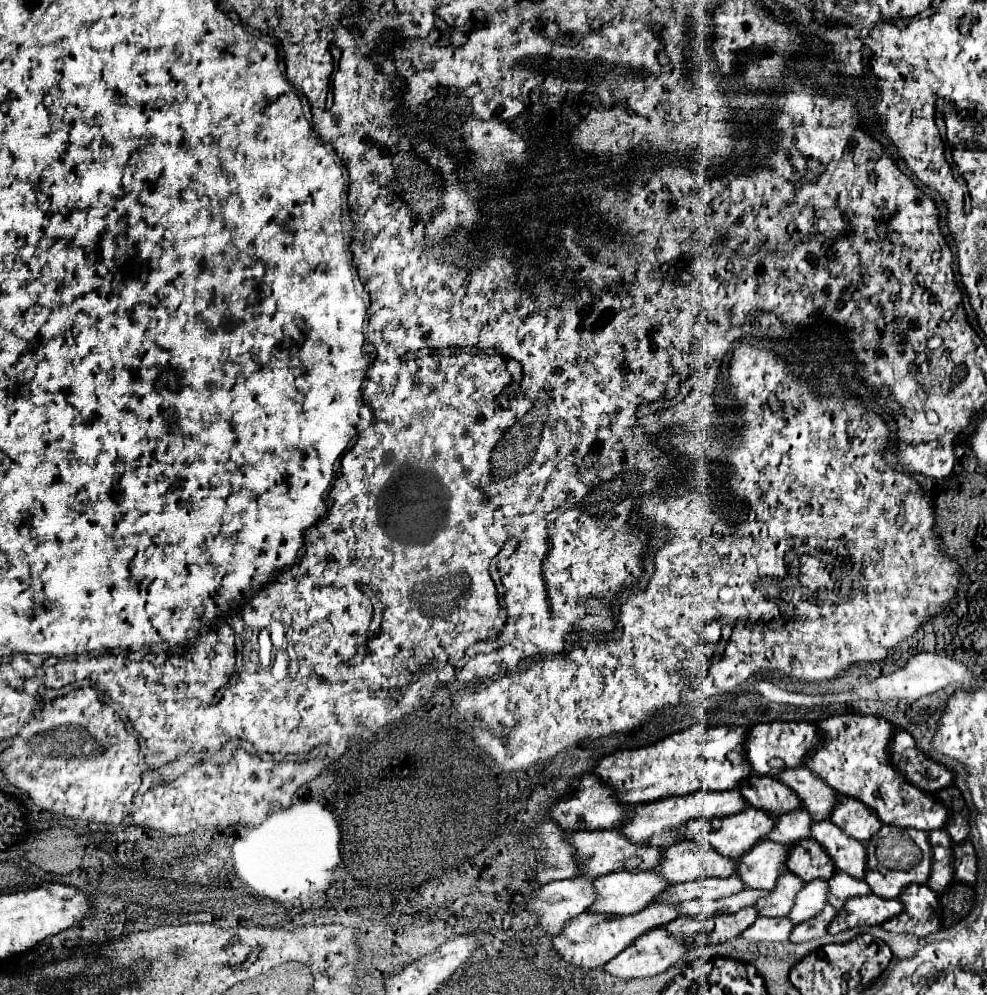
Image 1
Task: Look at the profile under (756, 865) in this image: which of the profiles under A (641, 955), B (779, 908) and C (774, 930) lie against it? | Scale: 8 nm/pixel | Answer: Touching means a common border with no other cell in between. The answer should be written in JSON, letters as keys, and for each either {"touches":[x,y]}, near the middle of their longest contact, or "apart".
{"A":"apart","B":{"touches":[778,880]},"C":"apart"}

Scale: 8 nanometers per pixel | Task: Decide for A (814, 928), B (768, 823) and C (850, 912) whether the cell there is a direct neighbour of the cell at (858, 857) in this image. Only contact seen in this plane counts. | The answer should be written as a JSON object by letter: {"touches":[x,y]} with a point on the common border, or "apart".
{"A":"apart","B":"apart","C":"apart"}

